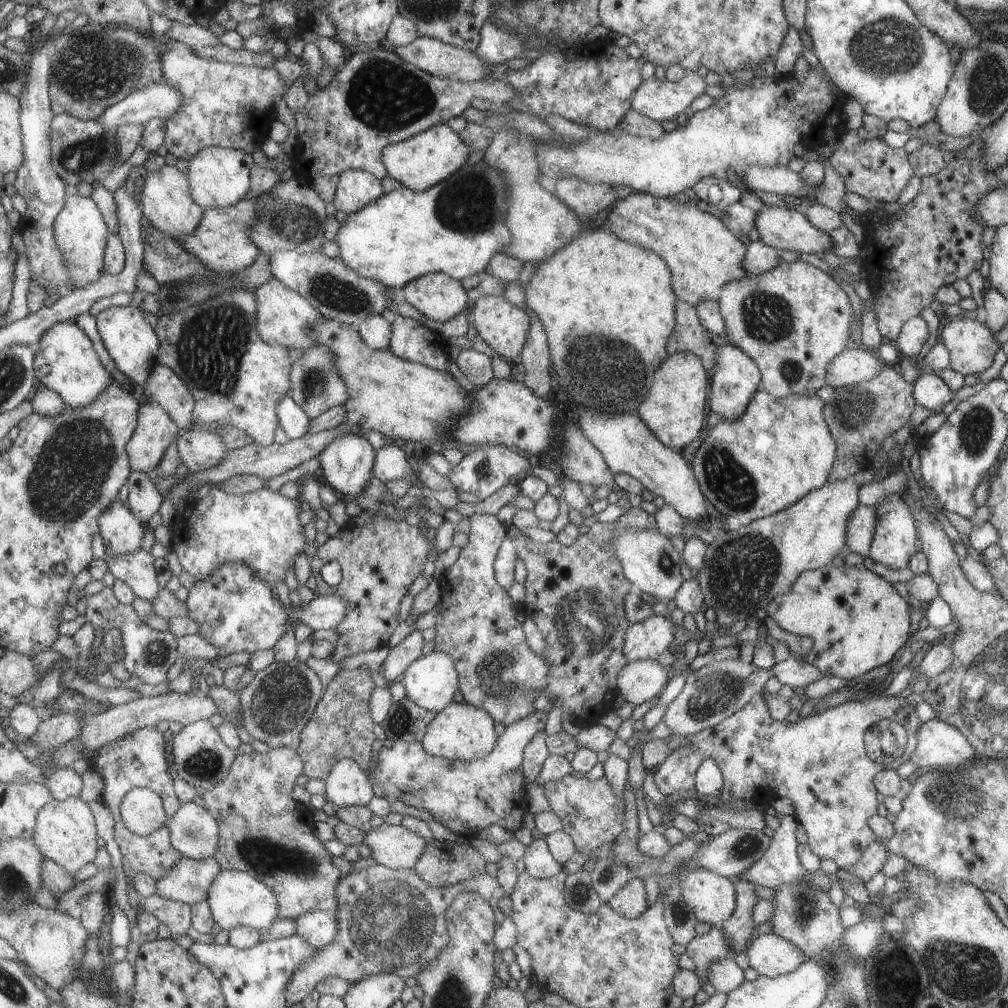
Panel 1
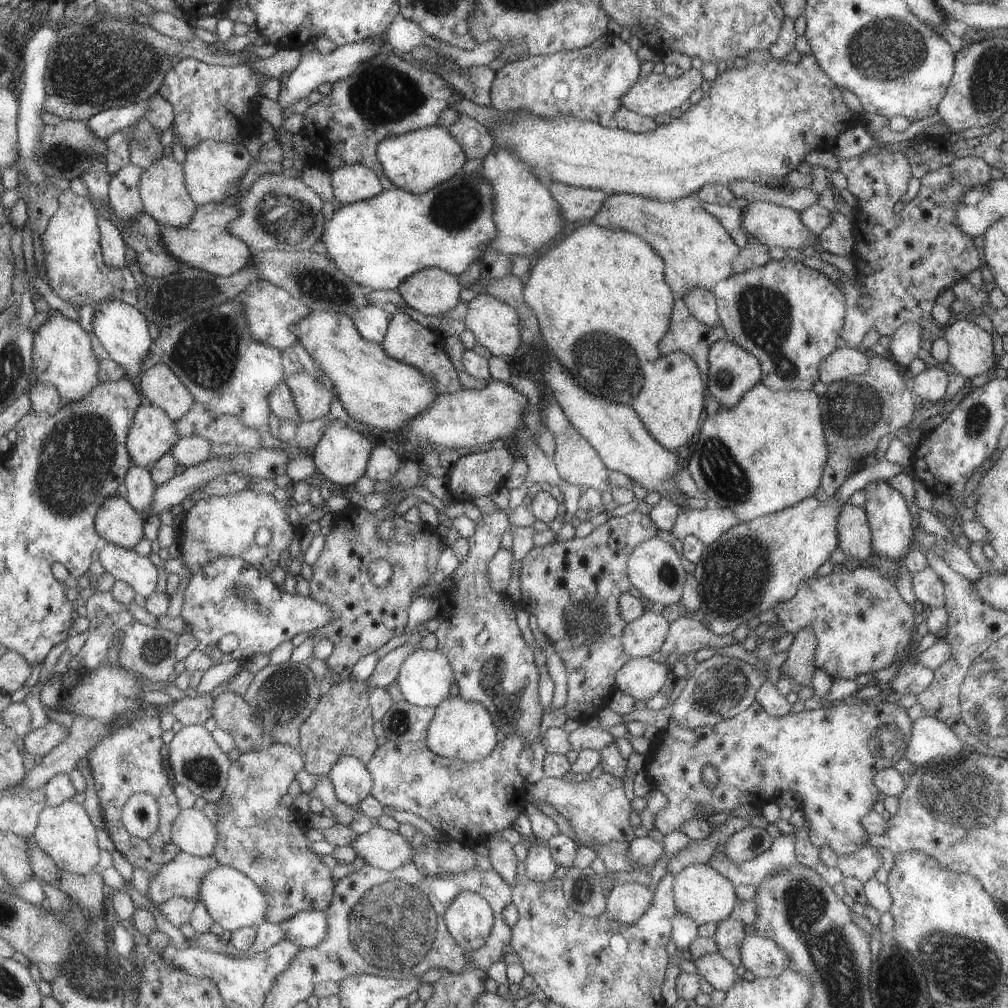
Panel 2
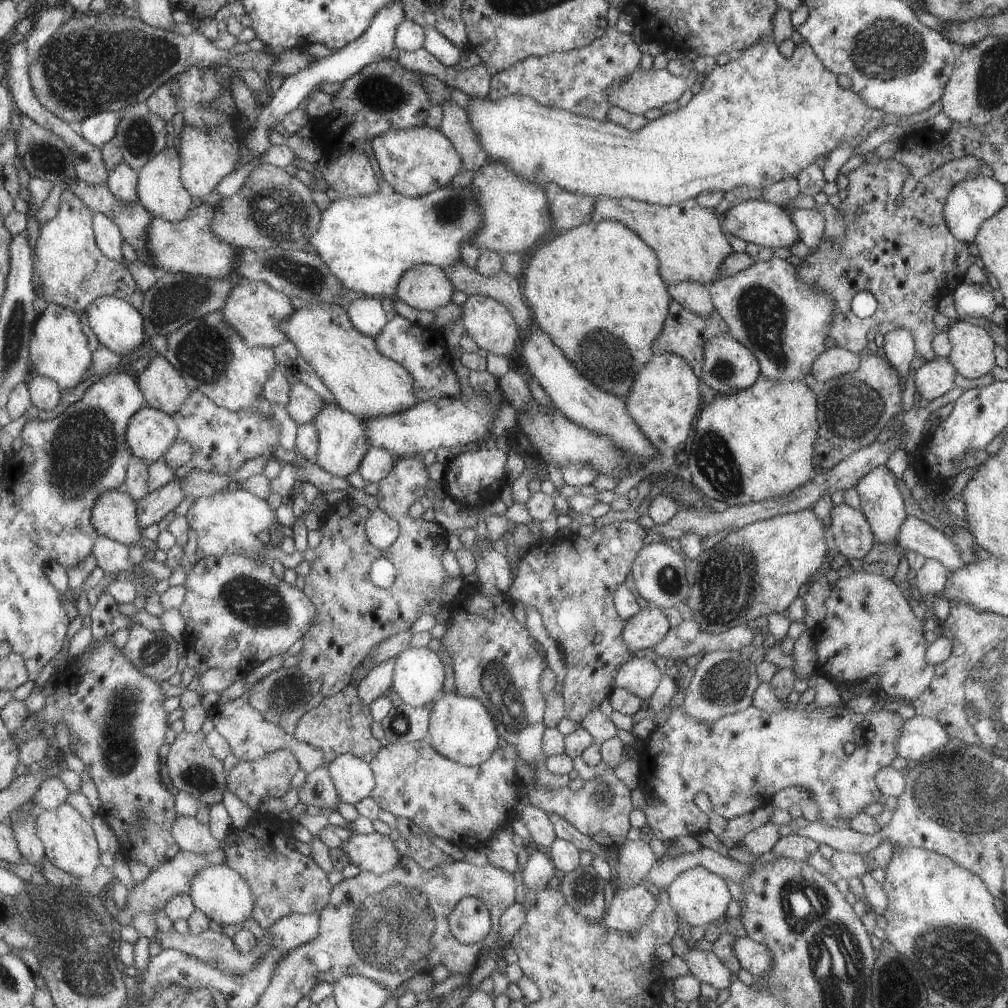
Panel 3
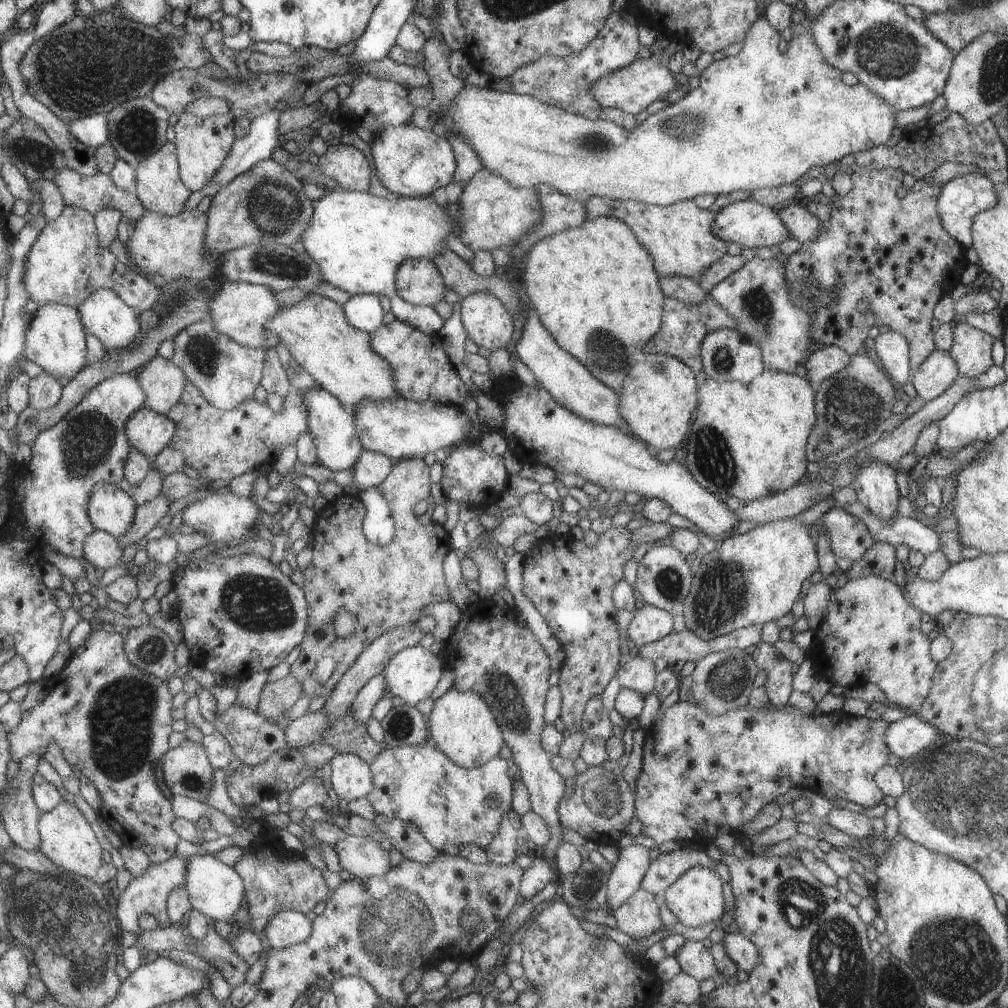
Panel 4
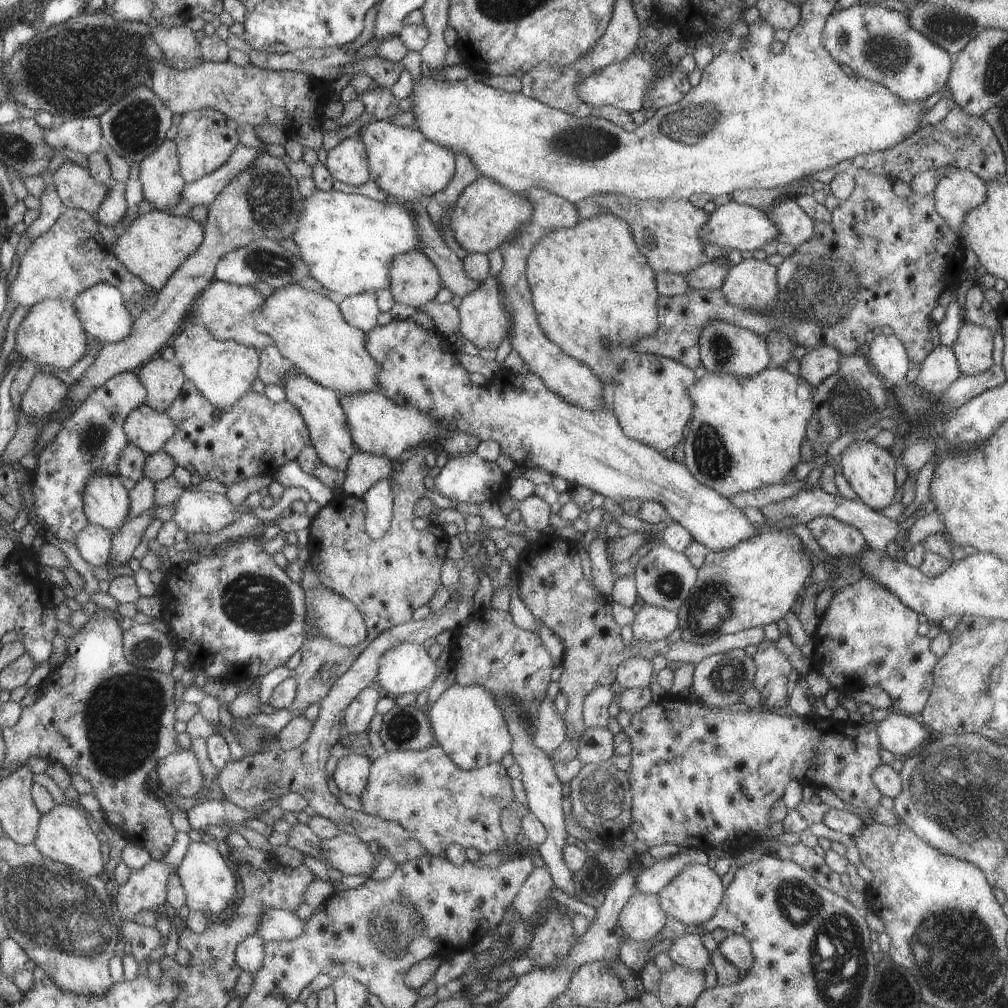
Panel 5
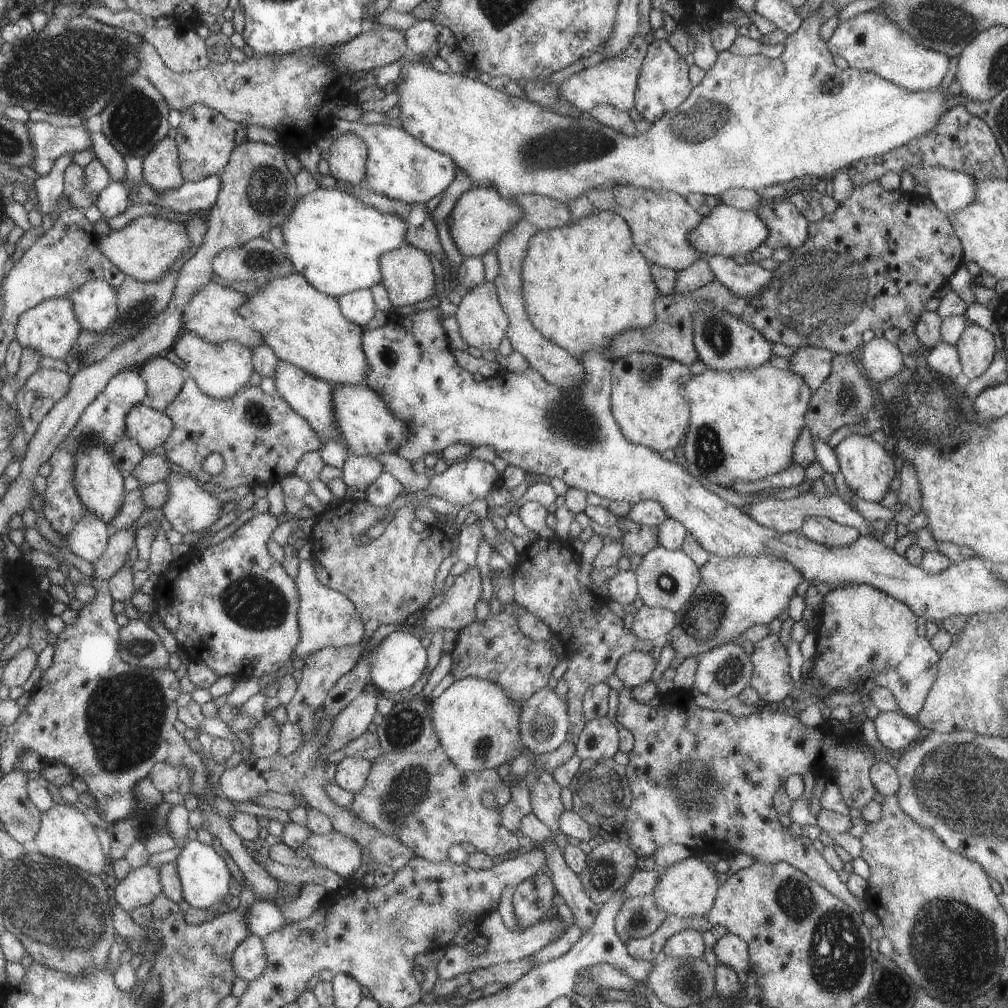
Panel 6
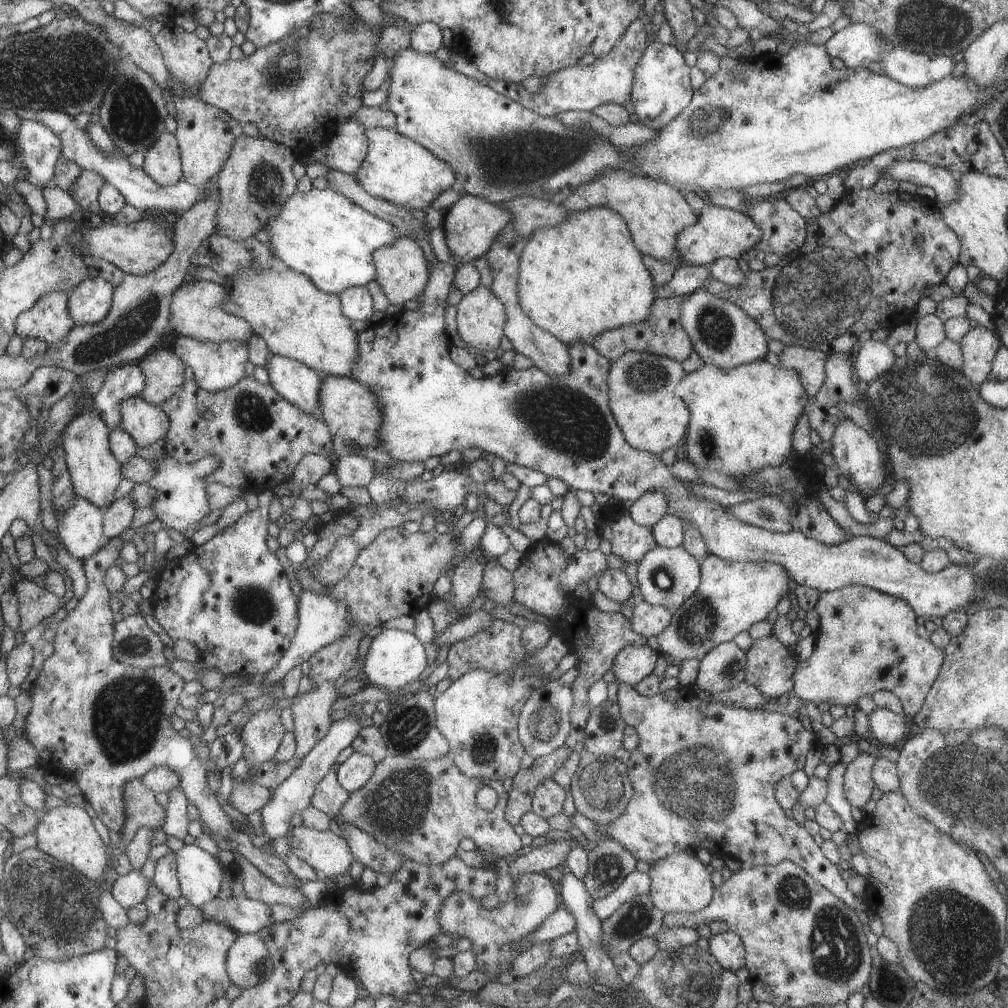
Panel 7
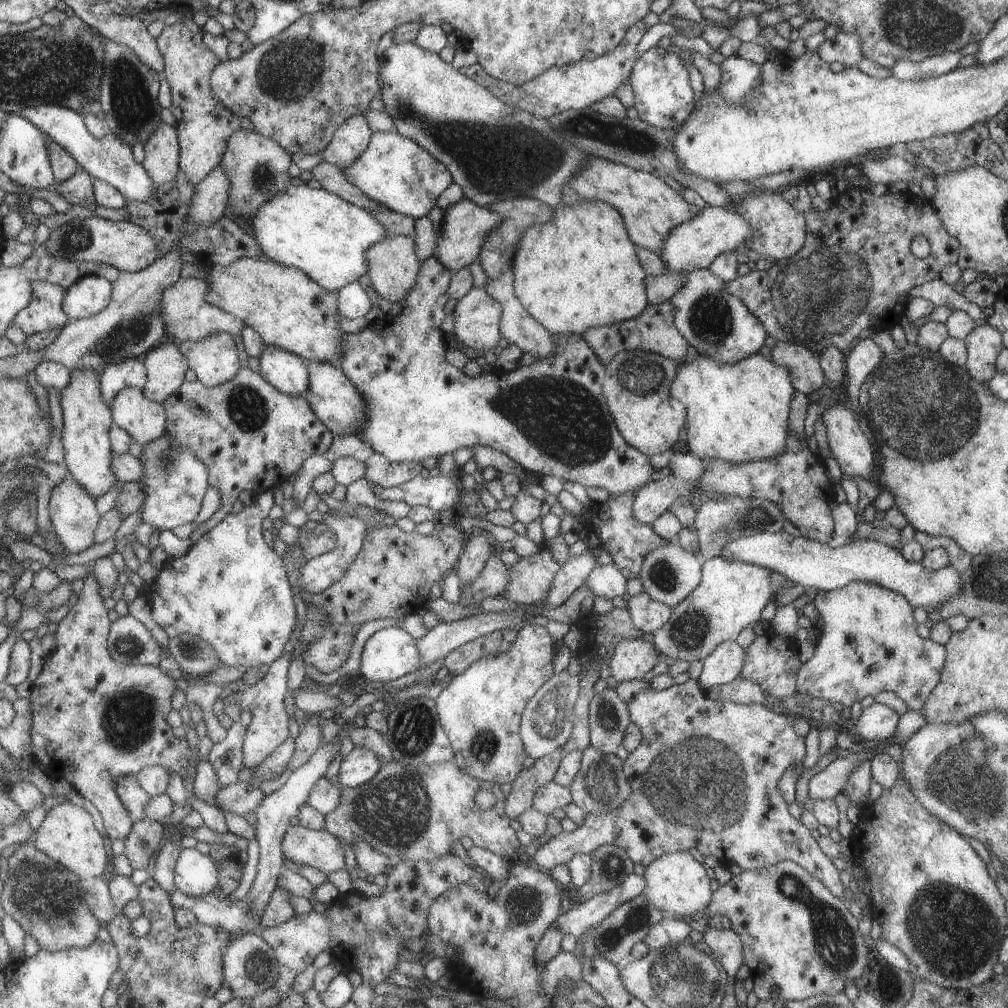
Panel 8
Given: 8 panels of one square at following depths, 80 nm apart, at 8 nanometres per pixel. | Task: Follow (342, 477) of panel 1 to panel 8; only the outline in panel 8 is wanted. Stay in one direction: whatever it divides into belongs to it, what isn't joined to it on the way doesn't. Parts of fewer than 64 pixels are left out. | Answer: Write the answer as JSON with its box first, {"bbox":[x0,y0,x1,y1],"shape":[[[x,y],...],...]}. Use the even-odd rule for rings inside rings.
{"bbox":[258,345,309,396],"shape":[[[265,345],[258,354],[258,373],[279,392],[299,396],[309,388],[306,361],[292,352]]]}

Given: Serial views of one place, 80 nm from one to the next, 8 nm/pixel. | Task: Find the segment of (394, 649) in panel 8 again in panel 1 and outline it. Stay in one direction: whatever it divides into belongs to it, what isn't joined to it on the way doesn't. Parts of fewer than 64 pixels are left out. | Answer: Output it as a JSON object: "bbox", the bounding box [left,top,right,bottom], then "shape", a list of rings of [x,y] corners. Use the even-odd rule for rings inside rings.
{"bbox":[398,649,458,713],"shape":[[[435,649],[429,654],[419,655],[408,664],[398,679],[404,686],[405,696],[409,697],[418,707],[434,713],[447,707],[457,690],[458,673],[456,668],[453,668],[454,662],[448,654]]]}

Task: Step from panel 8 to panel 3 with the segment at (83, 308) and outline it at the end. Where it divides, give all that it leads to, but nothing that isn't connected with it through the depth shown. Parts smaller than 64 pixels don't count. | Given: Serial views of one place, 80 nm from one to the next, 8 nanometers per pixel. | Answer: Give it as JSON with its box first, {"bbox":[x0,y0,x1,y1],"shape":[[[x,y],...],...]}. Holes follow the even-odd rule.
{"bbox":[85,296,147,355],"shape":[[[118,296],[97,297],[89,307],[86,307],[85,313],[88,316],[88,324],[101,342],[101,346],[122,355],[130,355],[146,343],[147,322],[142,312],[135,308],[135,305]]]}

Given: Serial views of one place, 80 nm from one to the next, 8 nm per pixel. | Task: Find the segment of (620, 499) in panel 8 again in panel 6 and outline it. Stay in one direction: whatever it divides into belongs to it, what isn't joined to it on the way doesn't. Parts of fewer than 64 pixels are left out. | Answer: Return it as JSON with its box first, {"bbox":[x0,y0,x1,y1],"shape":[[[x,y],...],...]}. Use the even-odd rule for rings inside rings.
{"bbox":[618,521,658,557],"shape":[[[632,521],[623,522],[618,528],[621,530],[621,544],[623,555],[637,554],[643,557],[649,550],[658,545],[657,527],[647,527]]]}

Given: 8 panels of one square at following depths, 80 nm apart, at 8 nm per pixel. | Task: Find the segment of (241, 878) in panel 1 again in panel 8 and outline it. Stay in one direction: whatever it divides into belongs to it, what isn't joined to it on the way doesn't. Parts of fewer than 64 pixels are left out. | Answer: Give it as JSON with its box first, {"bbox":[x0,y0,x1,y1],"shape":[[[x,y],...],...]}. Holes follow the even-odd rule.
{"bbox":[175,848,218,897],"shape":[[[183,848],[175,874],[179,890],[192,897],[202,897],[215,888],[218,867],[208,855],[202,854],[199,850]]]}

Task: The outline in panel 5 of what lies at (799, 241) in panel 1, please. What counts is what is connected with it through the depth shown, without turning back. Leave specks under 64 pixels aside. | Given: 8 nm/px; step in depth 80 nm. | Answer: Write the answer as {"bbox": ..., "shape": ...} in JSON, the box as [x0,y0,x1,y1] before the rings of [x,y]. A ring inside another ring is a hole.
{"bbox":[700,201,779,251],"shape":[[[729,201],[723,206],[717,206],[707,220],[706,225],[702,228],[700,235],[703,242],[715,244],[717,248],[729,248],[743,251],[754,251],[761,249],[763,245],[771,243],[775,236],[779,234],[778,225],[775,224],[766,211],[759,208],[752,208],[739,202]]]}

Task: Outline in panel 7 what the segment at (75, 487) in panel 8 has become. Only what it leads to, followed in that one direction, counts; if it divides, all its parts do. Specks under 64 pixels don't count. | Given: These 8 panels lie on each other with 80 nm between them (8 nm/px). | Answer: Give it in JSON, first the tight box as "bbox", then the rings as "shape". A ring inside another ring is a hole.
{"bbox":[25,497,235,840],"shape":[[[77,497],[70,509],[57,520],[59,536],[68,552],[73,557],[85,561],[83,569],[88,578],[88,589],[76,607],[55,627],[54,652],[44,659],[40,675],[31,686],[33,708],[25,722],[25,736],[38,752],[40,767],[47,771],[51,768],[61,770],[65,776],[69,776],[69,780],[77,780],[86,800],[107,828],[118,832],[120,827],[126,824],[127,784],[141,779],[151,768],[167,766],[181,774],[180,788],[185,790],[187,800],[196,808],[202,824],[207,824],[209,832],[227,840],[227,836],[235,832],[235,828],[208,787],[207,770],[197,758],[193,742],[183,738],[171,722],[171,716],[175,714],[175,708],[179,705],[179,696],[184,692],[185,680],[167,665],[139,668],[115,659],[117,623],[109,606],[112,596],[109,594],[110,588],[106,585],[106,572],[110,566],[121,563],[119,554],[124,541],[115,538],[107,542],[103,534],[105,513],[86,498]]]}

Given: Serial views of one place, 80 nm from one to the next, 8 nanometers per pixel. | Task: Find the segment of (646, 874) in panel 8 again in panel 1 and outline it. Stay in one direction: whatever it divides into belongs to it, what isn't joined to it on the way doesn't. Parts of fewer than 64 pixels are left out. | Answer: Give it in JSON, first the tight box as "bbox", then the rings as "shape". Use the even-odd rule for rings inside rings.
{"bbox":[678,869,736,926],"shape":[[[689,869],[678,878],[678,887],[685,904],[699,922],[715,926],[722,923],[734,910],[736,890],[727,877],[711,869]]]}

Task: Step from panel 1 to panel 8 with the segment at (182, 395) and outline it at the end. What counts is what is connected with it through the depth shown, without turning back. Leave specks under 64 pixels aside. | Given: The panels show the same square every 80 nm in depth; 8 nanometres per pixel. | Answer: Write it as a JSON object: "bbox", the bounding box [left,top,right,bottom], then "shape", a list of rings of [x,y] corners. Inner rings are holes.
{"bbox":[143,338,190,403],"shape":[[[169,338],[164,339],[163,342],[149,350],[144,358],[148,372],[148,381],[143,389],[144,395],[149,400],[163,403],[186,382],[185,374],[189,370],[190,362],[187,355],[180,349],[179,342]]]}

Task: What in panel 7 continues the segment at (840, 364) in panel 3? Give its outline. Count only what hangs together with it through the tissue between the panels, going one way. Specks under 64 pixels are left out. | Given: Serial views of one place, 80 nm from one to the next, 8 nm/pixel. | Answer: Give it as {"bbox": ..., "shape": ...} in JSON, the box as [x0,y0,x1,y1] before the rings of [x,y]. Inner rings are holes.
{"bbox":[778,345,826,398],"shape":[[[784,345],[778,355],[778,364],[799,374],[806,396],[811,398],[825,382],[826,356],[824,352],[815,349]]]}

